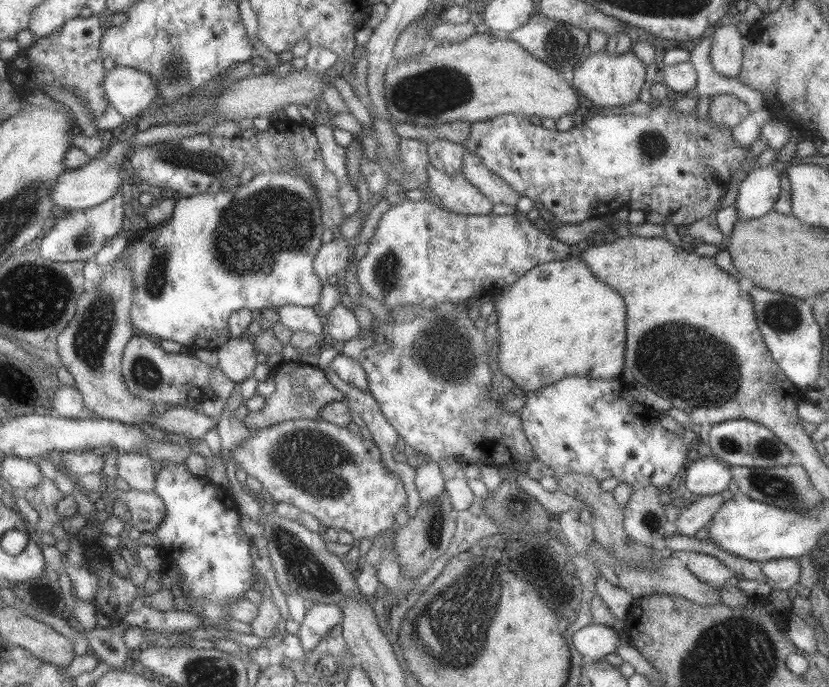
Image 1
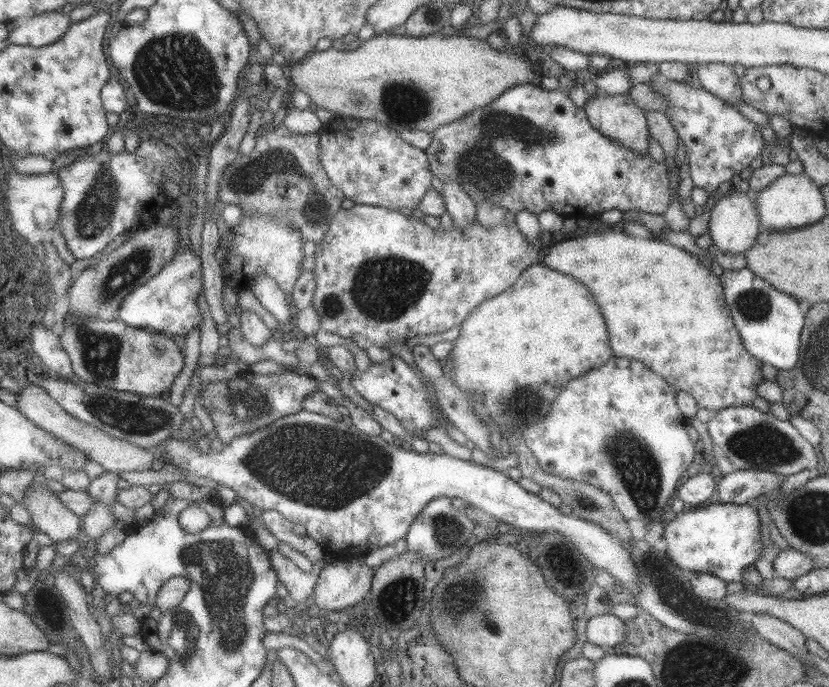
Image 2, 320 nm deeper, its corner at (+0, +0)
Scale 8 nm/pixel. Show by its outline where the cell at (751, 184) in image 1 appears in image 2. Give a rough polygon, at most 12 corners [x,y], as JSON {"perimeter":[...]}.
{"perimeter":[[732,189],[710,211],[717,251],[741,254],[760,233],[747,189]]}

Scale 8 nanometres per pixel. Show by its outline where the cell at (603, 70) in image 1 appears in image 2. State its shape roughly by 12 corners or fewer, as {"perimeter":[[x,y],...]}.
{"perimeter":[[596,91],[583,109],[591,128],[647,154],[646,113],[626,94]]}

